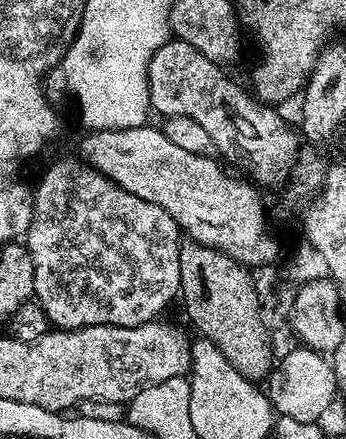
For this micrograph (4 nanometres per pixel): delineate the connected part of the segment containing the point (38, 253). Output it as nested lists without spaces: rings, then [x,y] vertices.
[[[80,159],[61,160],[46,170],[41,181],[35,184],[35,195],[33,197],[33,222],[27,233],[27,247],[31,254],[31,262],[35,266],[35,290],[33,295],[36,303],[40,304],[45,311],[45,317],[49,319],[50,325],[57,330],[76,330],[89,326],[123,326],[124,328],[138,328],[141,324],[156,321],[157,316],[172,300],[178,299],[181,290],[181,275],[179,274],[179,250],[183,243],[183,233],[177,227],[175,218],[167,214],[155,202],[147,202],[135,194],[127,194],[127,190],[120,188],[115,182],[108,180],[102,172],[90,168],[88,164]]]

